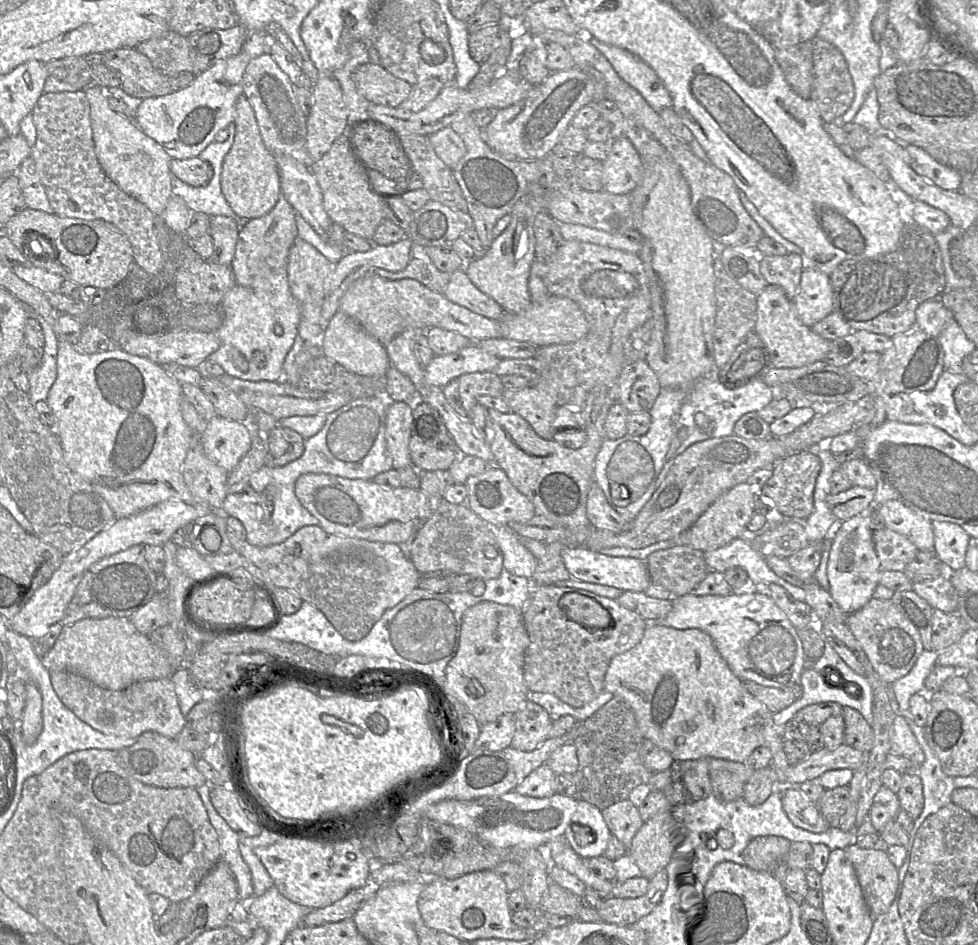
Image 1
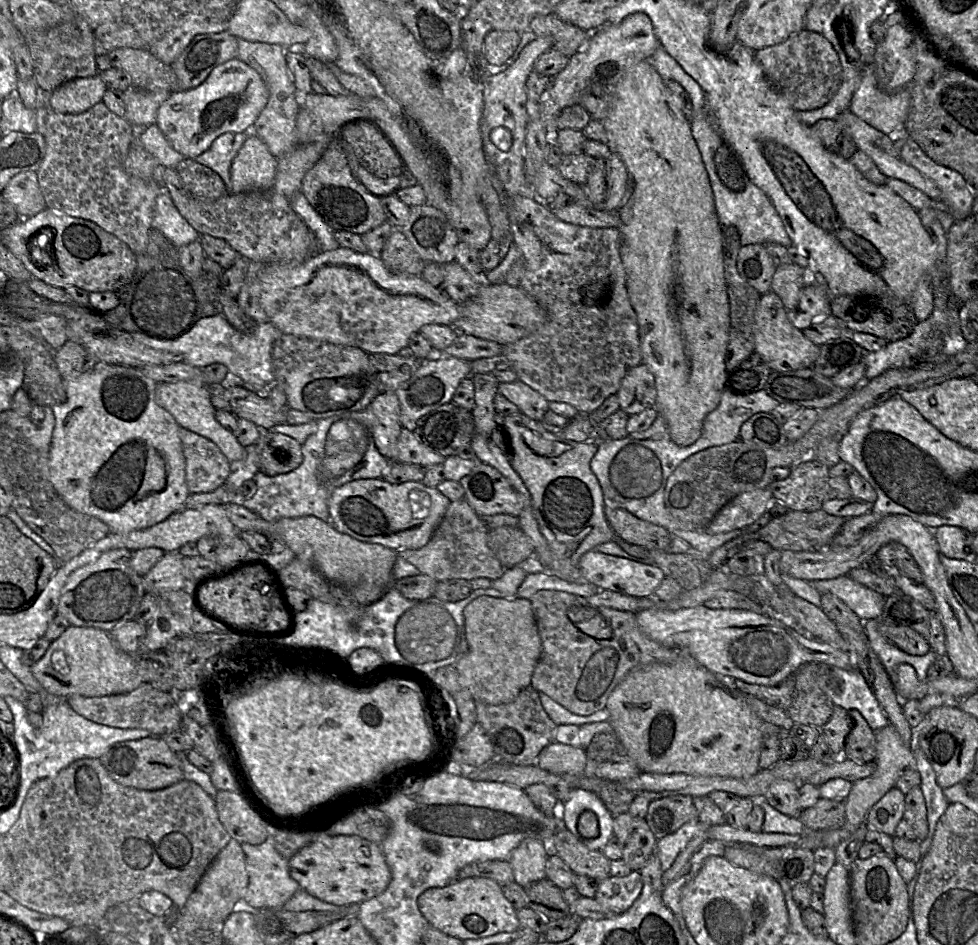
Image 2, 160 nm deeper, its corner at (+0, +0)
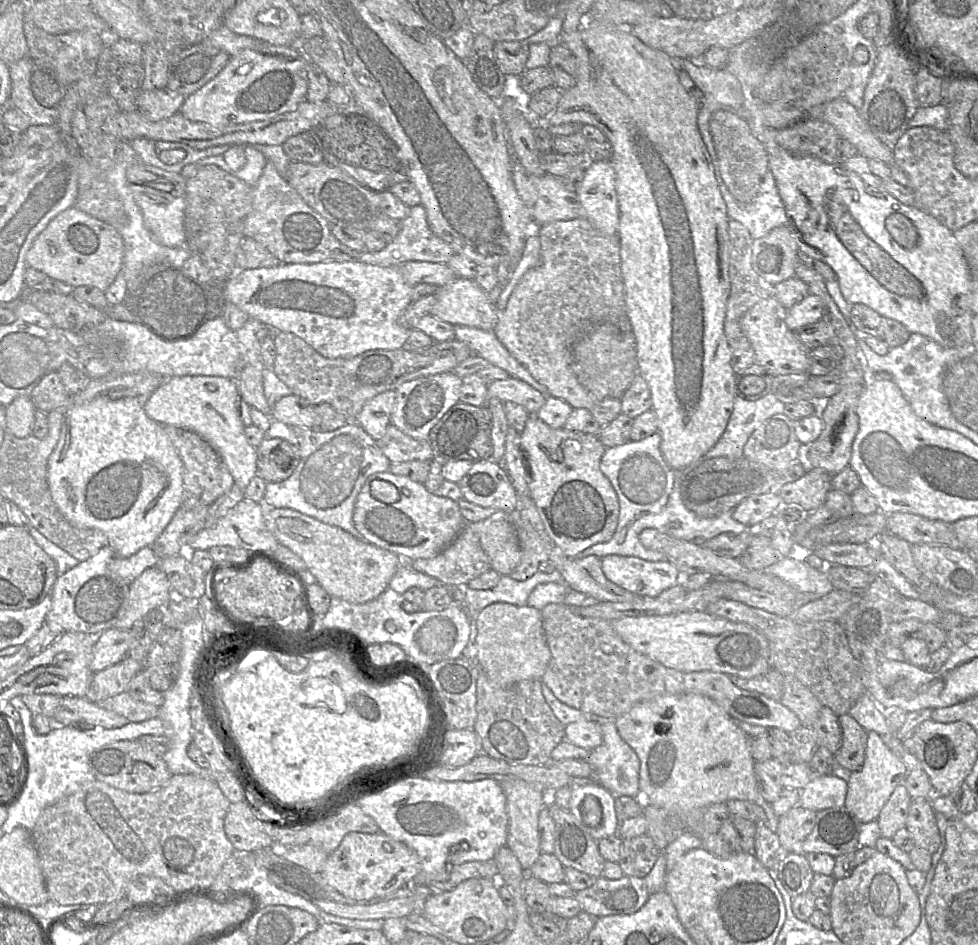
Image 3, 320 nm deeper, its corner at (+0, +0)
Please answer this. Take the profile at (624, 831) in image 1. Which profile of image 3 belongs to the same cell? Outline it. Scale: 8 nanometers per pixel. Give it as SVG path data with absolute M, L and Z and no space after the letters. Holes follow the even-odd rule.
M647 834L622 839L621 855L618 861L624 875L644 878L653 868L661 854Z

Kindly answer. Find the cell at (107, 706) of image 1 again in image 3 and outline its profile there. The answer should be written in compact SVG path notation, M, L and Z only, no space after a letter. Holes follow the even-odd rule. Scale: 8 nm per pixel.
M127 691L95 703L126 717L129 722L142 722L158 717L159 707L138 700Z

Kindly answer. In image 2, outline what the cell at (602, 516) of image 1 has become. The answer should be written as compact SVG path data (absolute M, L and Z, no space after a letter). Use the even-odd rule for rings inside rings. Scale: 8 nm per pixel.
M605 506L605 514L615 535L629 543L657 550L666 550L670 545L672 535L660 525L642 520L622 508Z

